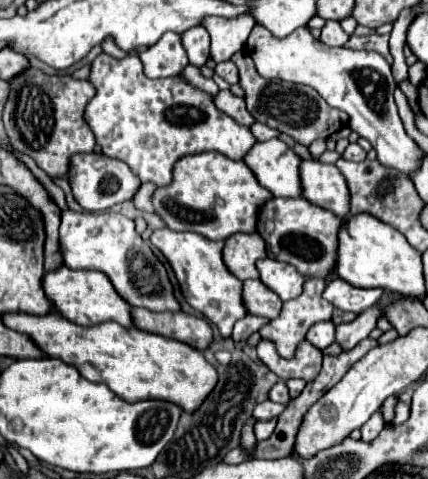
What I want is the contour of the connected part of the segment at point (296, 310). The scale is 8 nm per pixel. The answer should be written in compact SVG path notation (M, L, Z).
M306 279L302 295L296 297L296 299L286 301L286 303L282 305L282 311L280 311L278 319L272 319L270 323L266 323L266 327L260 329L260 335L262 335L262 337L266 337L266 339L270 339L270 341L276 343L278 353L280 353L282 357L288 359L288 357L294 355L296 345L304 339L306 331L308 331L314 323L318 323L318 321L328 321L328 319L332 317L334 305L328 303L326 299L322 299L324 287L326 287L326 281L322 281L322 279Z

